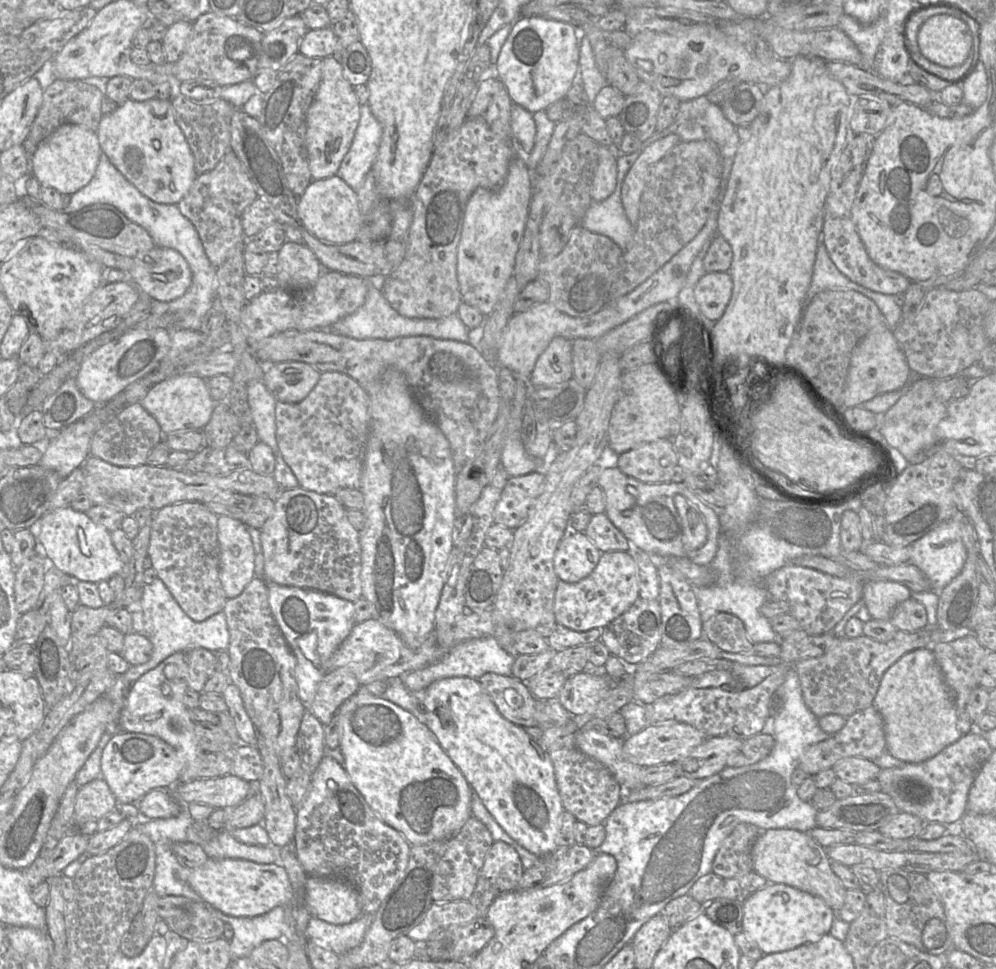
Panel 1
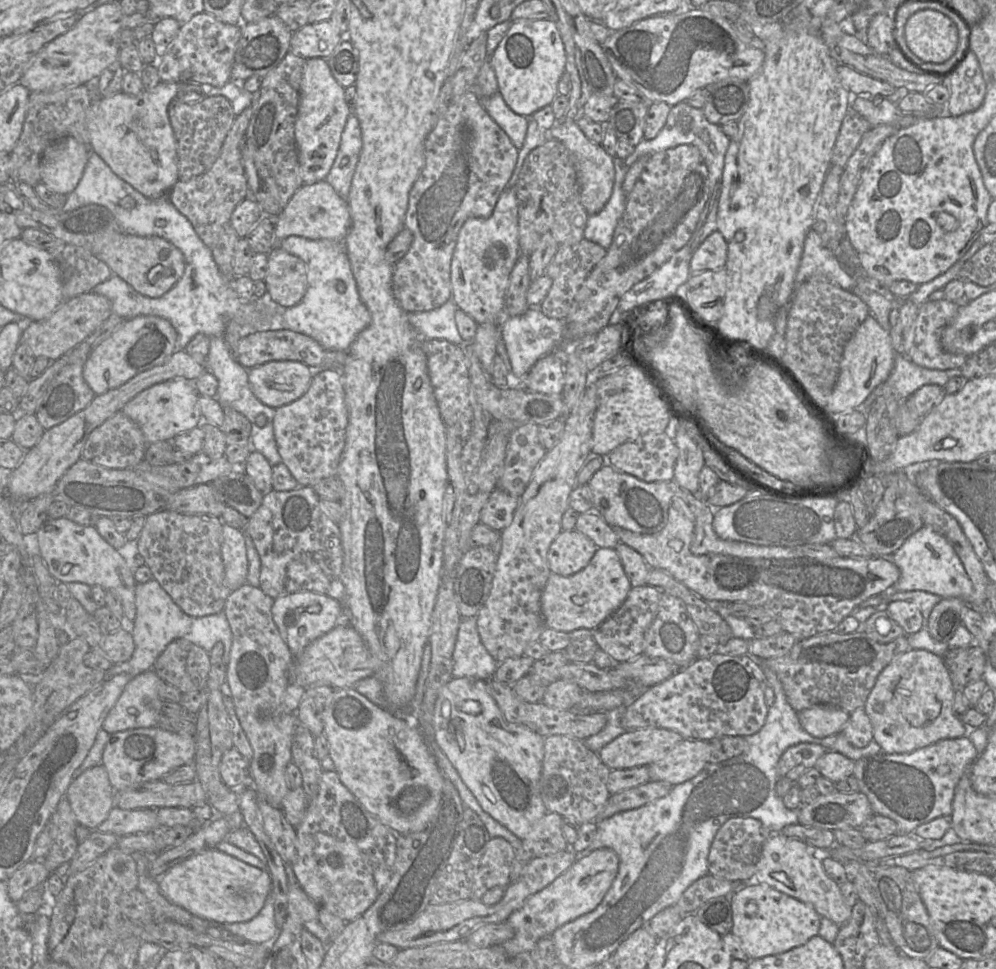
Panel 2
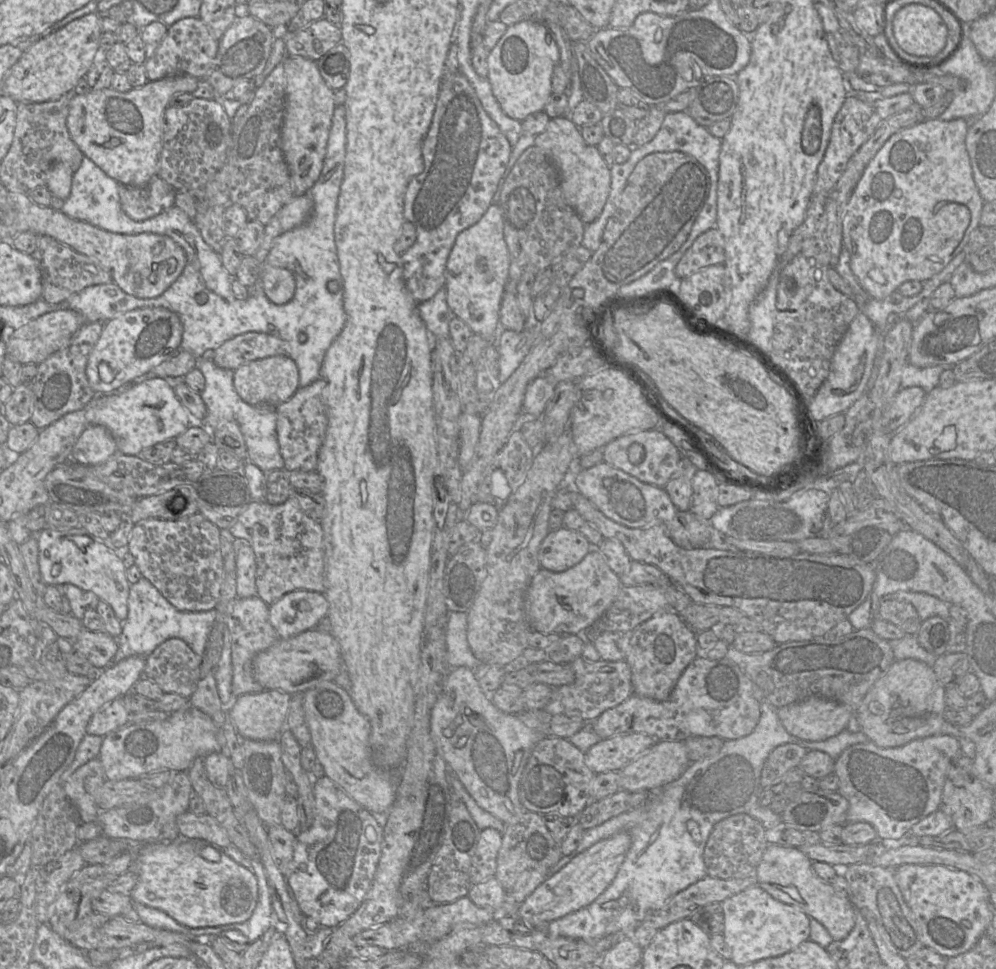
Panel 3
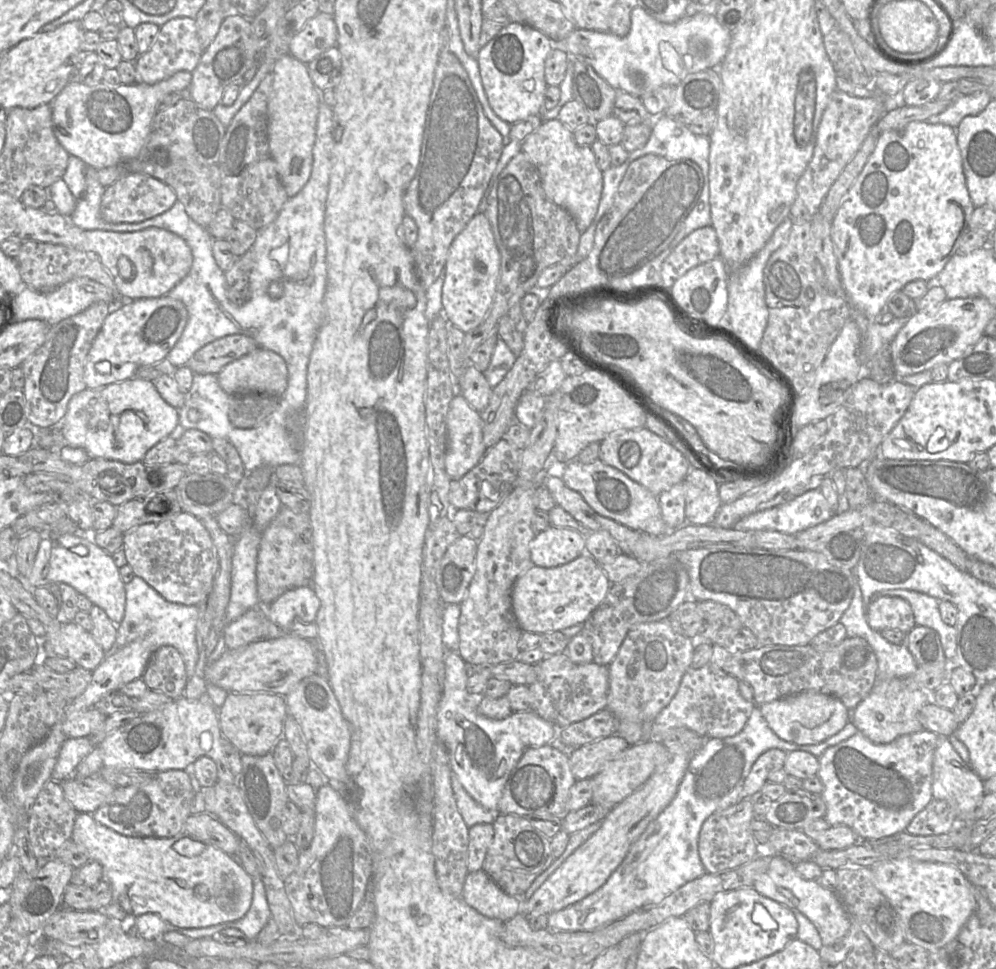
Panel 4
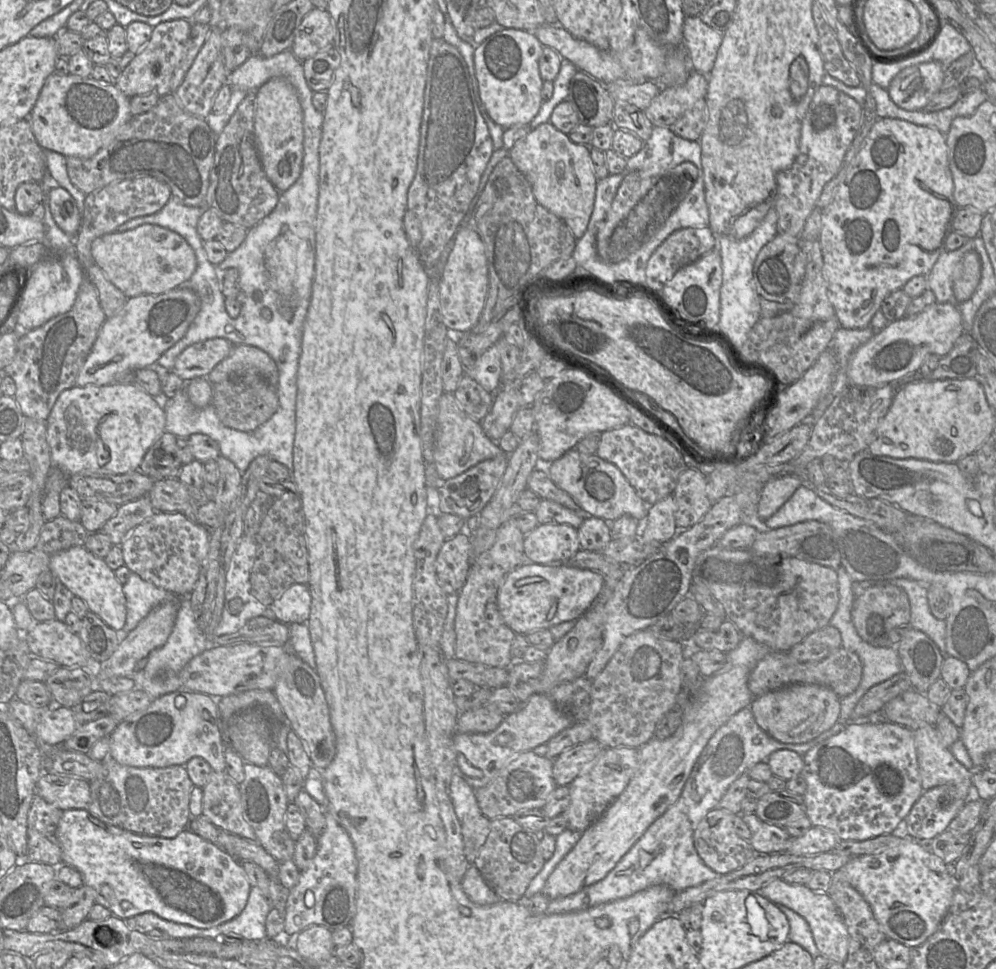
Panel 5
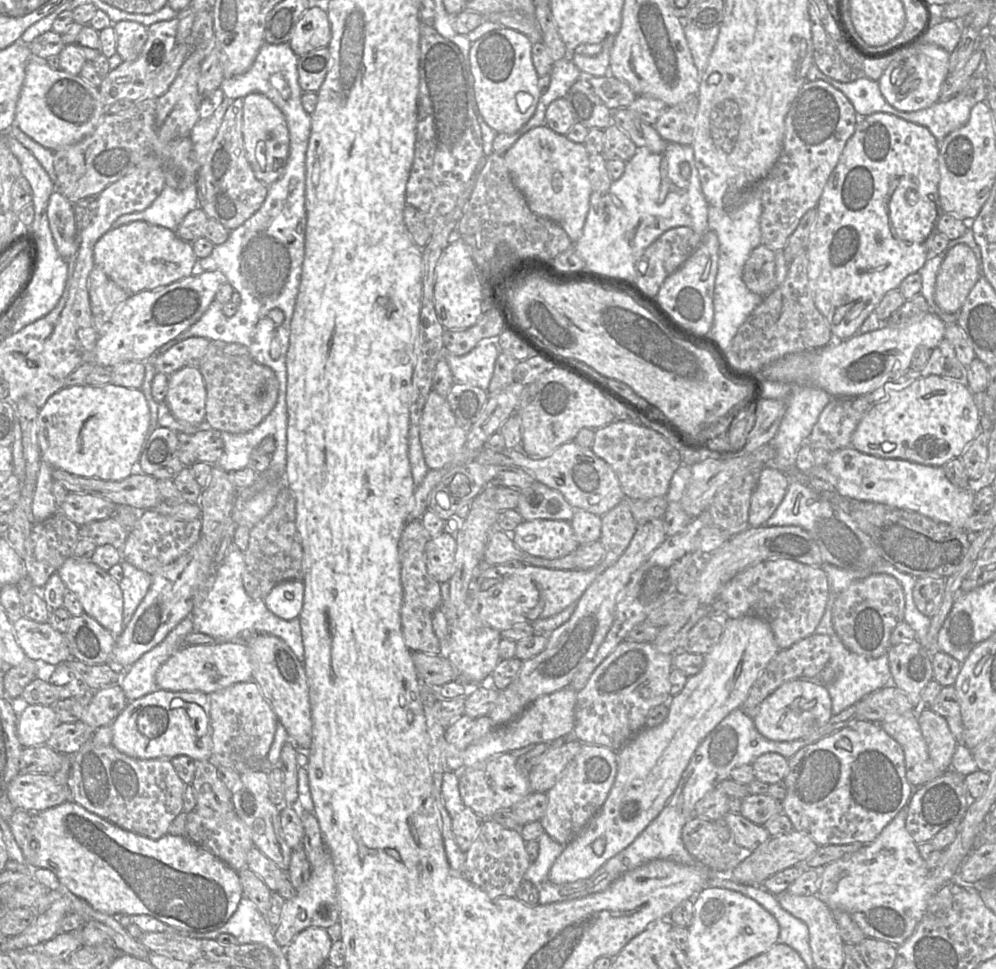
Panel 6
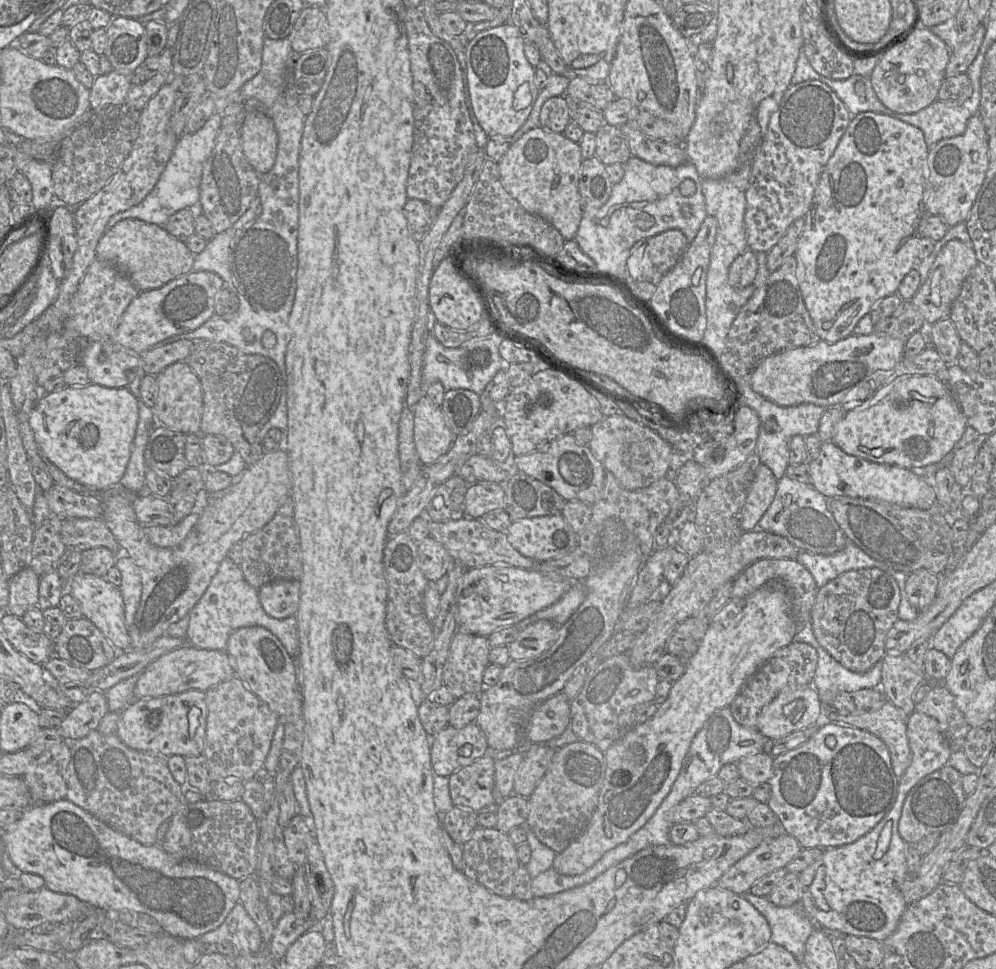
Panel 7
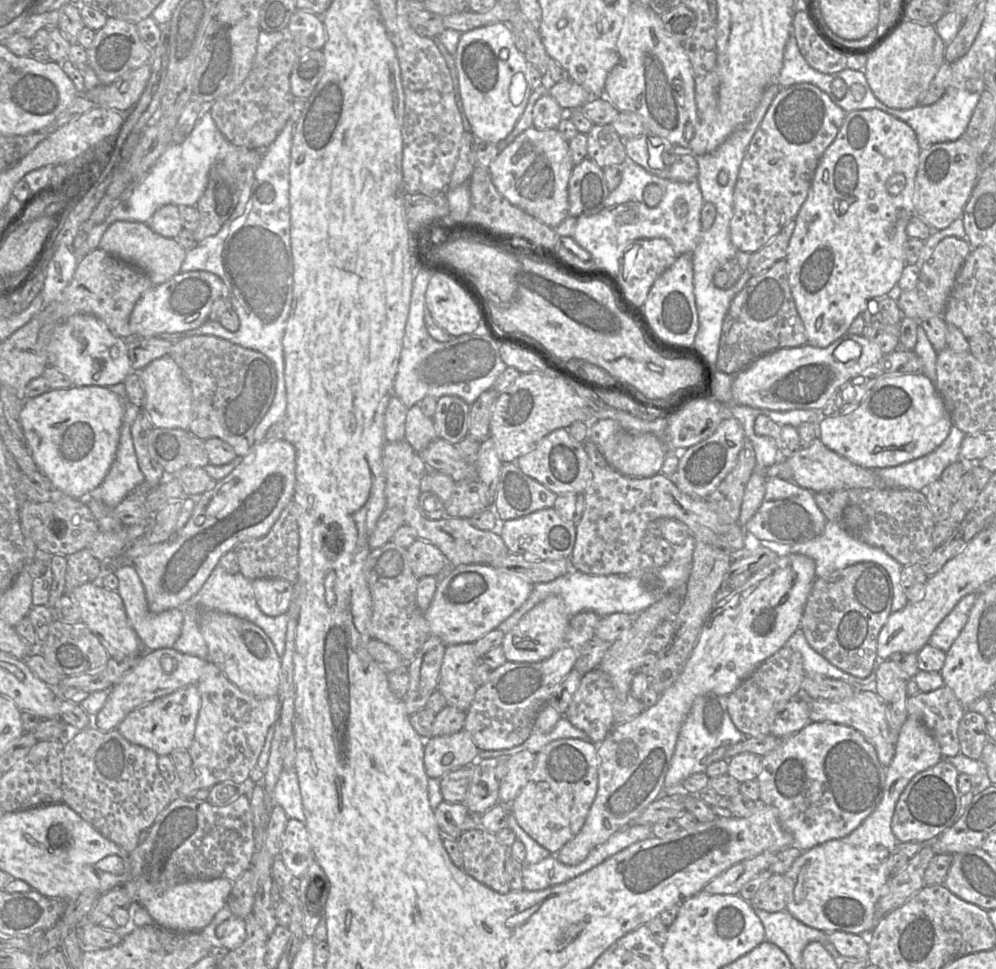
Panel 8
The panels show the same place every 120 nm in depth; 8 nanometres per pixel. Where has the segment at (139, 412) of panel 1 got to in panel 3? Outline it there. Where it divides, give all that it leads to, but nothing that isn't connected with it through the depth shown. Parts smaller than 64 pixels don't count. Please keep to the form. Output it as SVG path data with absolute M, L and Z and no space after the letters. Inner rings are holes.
M90 425L73 446L71 459L79 464L92 466L107 461L118 452L111 432L102 425Z

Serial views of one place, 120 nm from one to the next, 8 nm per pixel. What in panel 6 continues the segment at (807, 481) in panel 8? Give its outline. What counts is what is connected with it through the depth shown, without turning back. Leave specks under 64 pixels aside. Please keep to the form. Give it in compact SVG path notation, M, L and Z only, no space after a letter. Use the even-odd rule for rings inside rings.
M848 446L832 452L826 468L836 479L836 492L844 498L914 511L962 530L968 518L975 513L975 492L951 483L943 467L927 466L902 459L880 458Z

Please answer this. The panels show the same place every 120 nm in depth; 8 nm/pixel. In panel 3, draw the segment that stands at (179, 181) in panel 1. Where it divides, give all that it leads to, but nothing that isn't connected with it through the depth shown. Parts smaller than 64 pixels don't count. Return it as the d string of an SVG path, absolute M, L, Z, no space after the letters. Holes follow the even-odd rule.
M173 74L149 81L128 92L105 88L76 94L70 101L66 125L73 142L84 156L91 159L119 184L143 186L157 175L162 150L164 111L171 97L177 93L192 93L198 78L189 74Z

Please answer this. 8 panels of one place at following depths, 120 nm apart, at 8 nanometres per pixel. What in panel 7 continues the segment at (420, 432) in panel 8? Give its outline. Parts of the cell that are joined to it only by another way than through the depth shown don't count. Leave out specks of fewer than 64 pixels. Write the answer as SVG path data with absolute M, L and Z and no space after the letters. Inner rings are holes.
M423 395L413 410L414 442L421 463L434 463L450 449L454 434L440 408Z

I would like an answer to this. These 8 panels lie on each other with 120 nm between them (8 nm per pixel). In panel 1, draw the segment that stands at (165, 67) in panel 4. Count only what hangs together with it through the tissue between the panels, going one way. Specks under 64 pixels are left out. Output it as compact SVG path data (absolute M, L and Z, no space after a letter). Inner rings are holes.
M211 10L199 16L192 25L192 34L184 51L172 67L172 75L177 81L213 81L228 86L253 80L258 72L263 32L243 25L235 17Z

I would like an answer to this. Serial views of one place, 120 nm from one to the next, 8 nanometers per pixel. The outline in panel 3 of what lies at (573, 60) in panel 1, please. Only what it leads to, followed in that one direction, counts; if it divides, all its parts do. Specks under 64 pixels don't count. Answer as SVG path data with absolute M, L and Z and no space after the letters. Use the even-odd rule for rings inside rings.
M527 19L508 26L487 58L487 79L504 113L522 122L529 115L544 111L553 92L551 84L553 69L559 61L559 47L554 34L545 23Z

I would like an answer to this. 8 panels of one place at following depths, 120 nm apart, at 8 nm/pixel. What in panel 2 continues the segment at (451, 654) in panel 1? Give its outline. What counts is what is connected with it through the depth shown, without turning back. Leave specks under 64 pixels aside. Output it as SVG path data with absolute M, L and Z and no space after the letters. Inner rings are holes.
M476 616L462 618L453 651L453 678L472 677L486 681L493 678L498 665L481 641Z

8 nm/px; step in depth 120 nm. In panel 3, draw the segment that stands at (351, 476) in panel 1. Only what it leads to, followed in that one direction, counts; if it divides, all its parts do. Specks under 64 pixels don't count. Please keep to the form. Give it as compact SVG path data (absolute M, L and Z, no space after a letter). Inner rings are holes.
M319 377L310 385L299 388L286 402L276 407L276 431L280 453L287 471L316 471L318 453L323 444L328 418L323 403L326 382Z

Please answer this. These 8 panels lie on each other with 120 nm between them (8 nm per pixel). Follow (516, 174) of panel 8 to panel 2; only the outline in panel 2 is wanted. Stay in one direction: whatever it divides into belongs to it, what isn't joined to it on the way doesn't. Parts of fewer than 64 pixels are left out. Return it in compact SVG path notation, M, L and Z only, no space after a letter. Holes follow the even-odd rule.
M574 120L557 121L548 131L549 138L560 141L569 151L580 189L580 202L588 215L598 213L608 202L615 181L614 158L601 144L589 140Z

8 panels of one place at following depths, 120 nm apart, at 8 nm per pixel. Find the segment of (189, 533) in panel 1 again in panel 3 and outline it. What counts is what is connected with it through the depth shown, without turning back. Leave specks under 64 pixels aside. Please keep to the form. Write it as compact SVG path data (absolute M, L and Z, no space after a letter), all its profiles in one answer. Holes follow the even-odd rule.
M202 514L178 520L142 520L130 533L128 549L142 576L177 610L198 612L215 609L223 578L220 529Z

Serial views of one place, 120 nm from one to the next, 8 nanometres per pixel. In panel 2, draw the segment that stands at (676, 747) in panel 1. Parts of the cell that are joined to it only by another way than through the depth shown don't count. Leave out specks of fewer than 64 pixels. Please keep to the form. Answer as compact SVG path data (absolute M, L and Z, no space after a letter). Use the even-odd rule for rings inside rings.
M642 728L626 731L598 752L611 770L648 766L662 759L683 737L664 728Z

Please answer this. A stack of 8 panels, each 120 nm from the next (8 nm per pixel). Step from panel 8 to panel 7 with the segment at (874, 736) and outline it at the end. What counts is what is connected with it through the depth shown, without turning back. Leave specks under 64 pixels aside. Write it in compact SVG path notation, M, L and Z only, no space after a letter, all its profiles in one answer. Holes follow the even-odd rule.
M889 701L862 714L841 715L836 712L824 707L821 721L849 725L874 734L887 746L895 775L900 778L905 773L912 760L907 737L909 715Z

